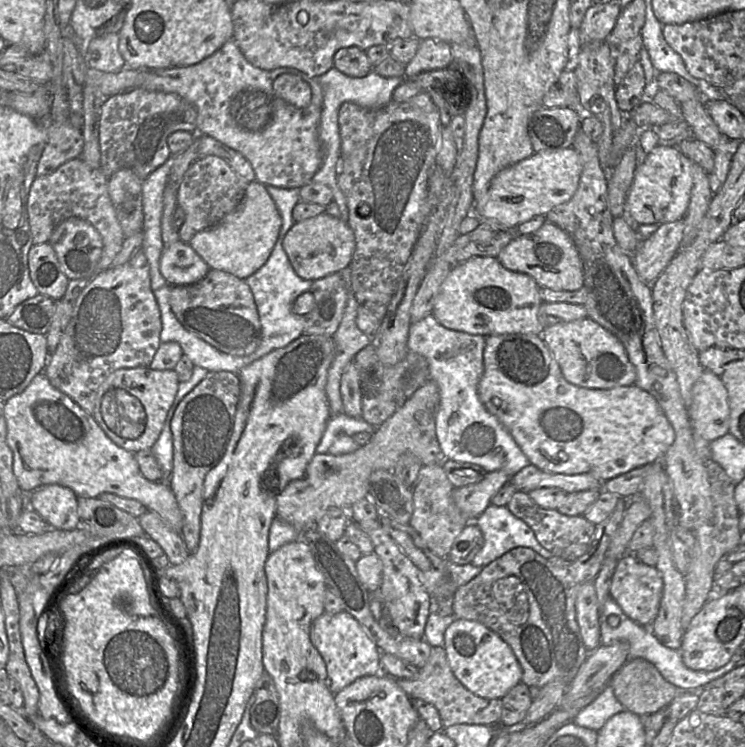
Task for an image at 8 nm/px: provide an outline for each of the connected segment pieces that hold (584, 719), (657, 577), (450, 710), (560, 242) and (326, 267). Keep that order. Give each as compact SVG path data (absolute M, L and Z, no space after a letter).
M607 685L594 701L576 715L573 722L578 726L598 731L612 716L624 709L615 697L612 687Z
M628 551L619 558L613 573L609 594L622 611L634 622L649 626L656 618L663 593L663 579L656 566L648 566Z
M443 646L432 647L431 654L426 664L419 668L418 675L416 677L411 679L397 679L397 683L410 698L419 698L435 706L439 711L443 727L462 723L501 725L501 699L486 699L469 691L454 675L447 660L446 650Z
M548 221L532 233L519 233L496 258L506 269L533 277L543 288L575 291L584 284L583 263L573 240L563 229Z
M323 212L294 222L283 239L283 248L295 273L302 279L314 281L341 272L350 264L355 237L346 221Z

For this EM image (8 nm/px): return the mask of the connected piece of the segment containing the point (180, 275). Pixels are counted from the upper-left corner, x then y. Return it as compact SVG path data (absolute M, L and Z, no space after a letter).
M181 240L164 247L160 272L171 286L190 285L203 279L209 272L208 264L189 243Z

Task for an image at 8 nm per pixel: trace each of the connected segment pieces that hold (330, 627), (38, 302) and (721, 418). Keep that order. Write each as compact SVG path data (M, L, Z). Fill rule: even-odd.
M346 611L331 614L324 612L315 619L310 628L310 639L321 654L331 680L333 694L353 683L356 679L382 673L381 652L361 624Z
M38 293L18 304L6 318L13 326L28 332L44 334L50 328L55 311L55 301Z
M705 370L692 388L688 416L693 431L707 441L729 432L729 401L720 377Z

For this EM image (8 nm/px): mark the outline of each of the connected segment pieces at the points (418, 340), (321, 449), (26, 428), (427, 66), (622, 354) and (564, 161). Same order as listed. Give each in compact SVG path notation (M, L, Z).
M429 314L423 319L415 323L412 323L410 325L410 328L408 331L407 345L410 351L420 354L427 360L428 365L429 365L429 370L430 370L430 380L434 381L437 384L438 389L439 389L440 405L439 405L439 409L436 415L435 426L436 426L436 434L438 438L438 442L444 454L444 457L455 460L455 461L459 461L459 462L467 462L467 463L476 464L482 467L485 470L485 472L502 470L507 475L512 477L513 475L518 473L521 469L530 465L531 463L528 460L528 458L523 454L522 450L517 445L517 443L515 442L511 434L508 432L508 430L501 424L501 422L494 415L492 415L491 413L487 411L487 409L485 408L485 406L482 404L482 402L479 399L478 384L484 372L483 351L484 351L484 346L485 346L485 339L486 337L481 336L481 335L472 335L472 334L468 334L465 332L461 332L461 331L447 329L444 326L442 326L432 314Z
M344 413L331 416L328 420L323 436L316 448L317 453L328 453L329 448L340 434L352 437L361 432L375 433L376 428L363 418L350 417Z
M44 372L38 373L30 384L19 394L16 394L4 402L4 415L7 426L7 444L13 455L13 473L18 481L19 487L24 492L32 492L42 486L46 485L60 485L71 489L77 497L84 498L98 498L100 494L112 493L123 498L135 499L147 507L148 511L153 511L169 526L172 530L181 534L182 529L182 514L177 503L176 497L167 482L151 482L147 480L141 473L138 463L135 460L134 454L119 446L117 446L102 430L102 428L95 421L92 414L83 410L77 403L75 403L69 396L55 388Z
M427 38L420 41L413 59L405 65L405 76L412 77L421 72L448 68L453 65L449 43Z
M591 318L546 326L541 336L569 383L593 389L610 389L635 383L636 369L621 341Z
M569 146L554 151L540 151L500 170L491 180L487 201L480 211L474 214L481 220L493 220L508 227L530 220L536 215L545 215L555 206L568 201L576 192L582 172L582 162L578 153Z

